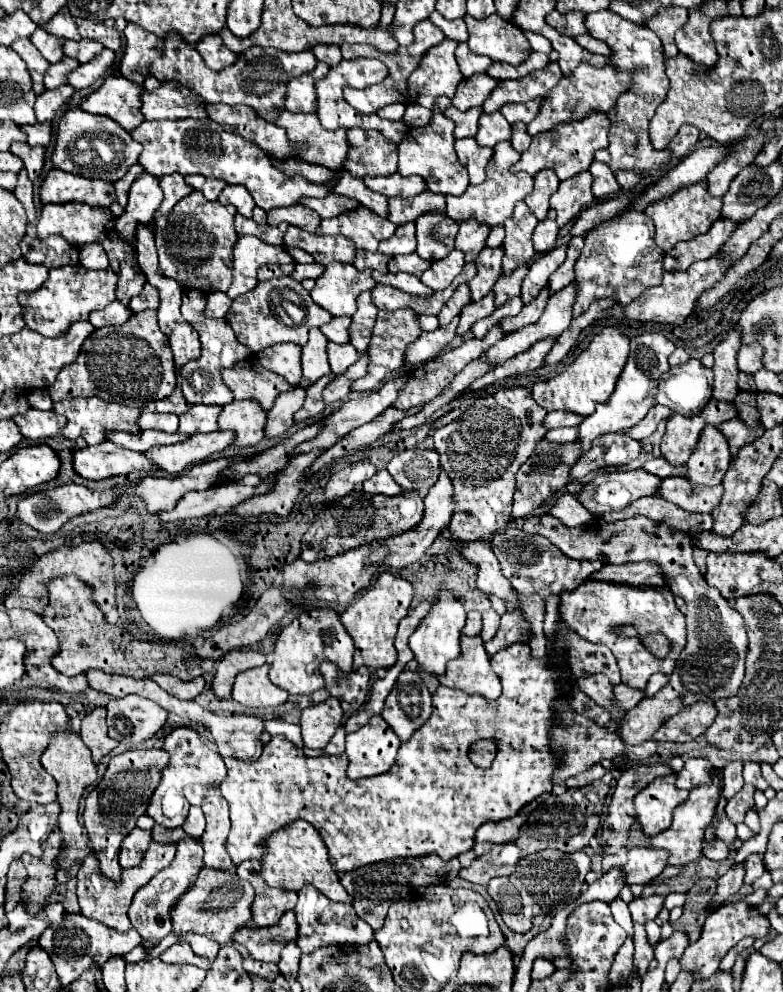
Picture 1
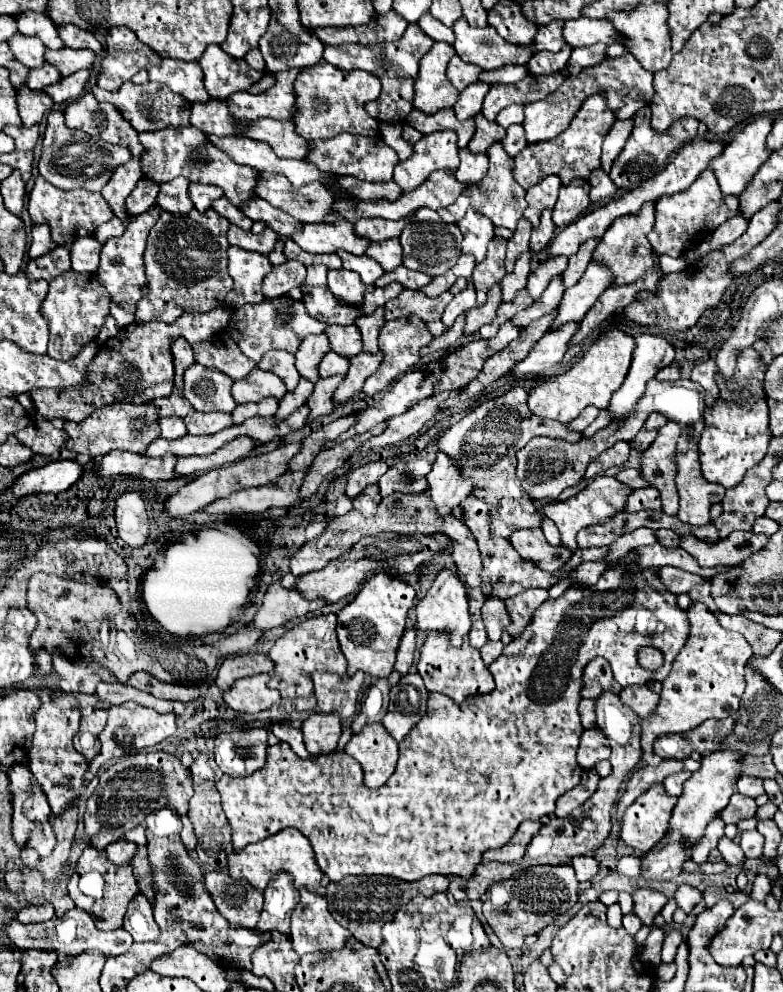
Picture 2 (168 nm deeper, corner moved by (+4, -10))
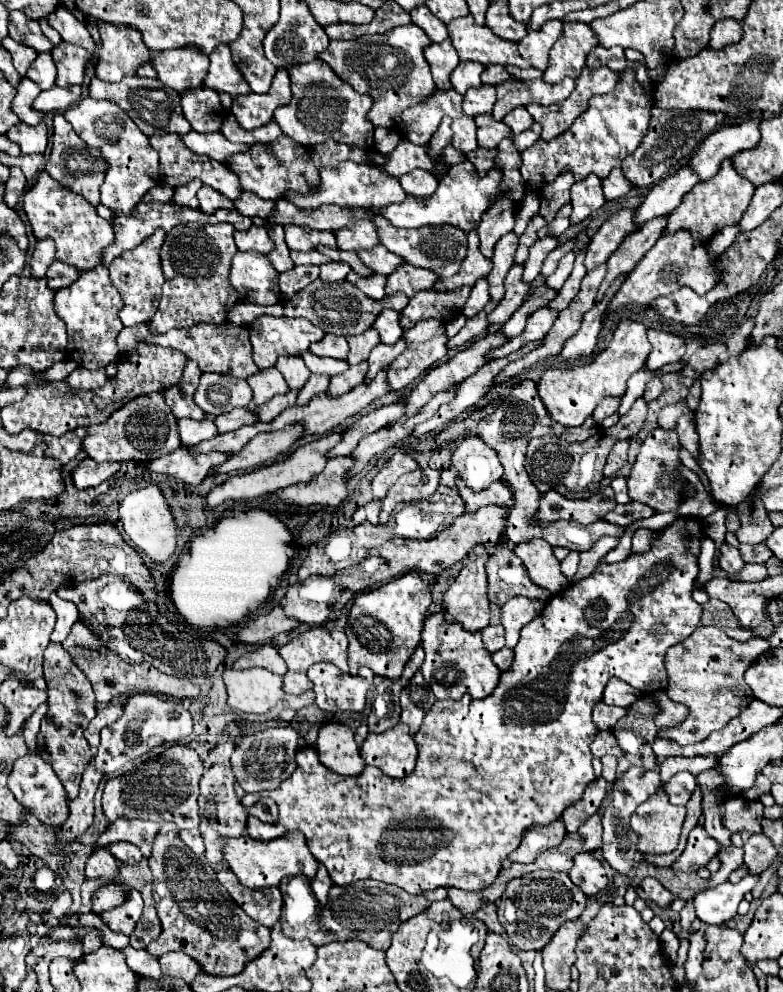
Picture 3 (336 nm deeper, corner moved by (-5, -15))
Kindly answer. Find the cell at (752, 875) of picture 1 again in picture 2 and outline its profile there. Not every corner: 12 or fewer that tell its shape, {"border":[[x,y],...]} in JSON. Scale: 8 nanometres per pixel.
{"border":[[721,837],[717,849],[729,865],[743,869],[745,855],[731,839]]}

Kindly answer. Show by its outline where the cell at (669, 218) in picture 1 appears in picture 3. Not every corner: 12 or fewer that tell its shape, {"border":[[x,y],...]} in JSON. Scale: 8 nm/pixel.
{"border":[[732,158],[668,218],[708,240],[744,216],[754,184]]}

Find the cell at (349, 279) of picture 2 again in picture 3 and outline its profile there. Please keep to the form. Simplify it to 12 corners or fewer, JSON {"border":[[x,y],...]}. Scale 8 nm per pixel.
{"border":[[356,272],[346,276],[366,296],[384,298],[386,276],[360,276]]}

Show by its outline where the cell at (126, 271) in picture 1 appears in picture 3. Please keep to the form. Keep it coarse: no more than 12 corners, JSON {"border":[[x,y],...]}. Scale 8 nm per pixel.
{"border":[[162,230],[114,258],[124,326],[148,322],[160,304]]}

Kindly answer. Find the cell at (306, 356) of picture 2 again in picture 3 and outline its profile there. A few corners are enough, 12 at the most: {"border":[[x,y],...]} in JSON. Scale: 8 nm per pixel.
{"border":[[326,334],[310,346],[318,356],[346,360],[348,342]]}

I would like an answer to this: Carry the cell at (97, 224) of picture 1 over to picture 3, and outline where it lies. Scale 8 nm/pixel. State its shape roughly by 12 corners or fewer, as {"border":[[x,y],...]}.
{"border":[[54,240],[36,244],[30,268],[34,278],[44,278],[54,262]]}

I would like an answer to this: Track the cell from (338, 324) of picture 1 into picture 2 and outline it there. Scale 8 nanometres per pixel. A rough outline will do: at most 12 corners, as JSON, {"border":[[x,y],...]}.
{"border":[[329,325],[331,349],[347,359],[361,353],[355,325]]}

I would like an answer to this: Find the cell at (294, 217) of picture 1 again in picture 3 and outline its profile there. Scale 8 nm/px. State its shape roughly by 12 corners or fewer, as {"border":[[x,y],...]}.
{"border":[[242,190],[234,202],[242,216],[266,218],[274,200],[262,200],[254,192]]}

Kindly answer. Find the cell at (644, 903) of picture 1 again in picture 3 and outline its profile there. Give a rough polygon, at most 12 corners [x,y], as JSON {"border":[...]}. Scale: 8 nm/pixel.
{"border":[[642,880],[640,886],[662,908],[674,896],[656,880]]}

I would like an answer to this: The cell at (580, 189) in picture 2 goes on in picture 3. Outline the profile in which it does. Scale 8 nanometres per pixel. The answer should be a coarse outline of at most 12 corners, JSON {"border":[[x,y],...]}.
{"border":[[596,174],[572,186],[578,224],[606,202]]}

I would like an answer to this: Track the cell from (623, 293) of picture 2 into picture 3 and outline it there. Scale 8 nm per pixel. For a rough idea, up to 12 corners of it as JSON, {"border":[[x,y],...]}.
{"border":[[664,234],[608,310],[648,306],[682,286],[706,294],[720,282],[708,240]]}

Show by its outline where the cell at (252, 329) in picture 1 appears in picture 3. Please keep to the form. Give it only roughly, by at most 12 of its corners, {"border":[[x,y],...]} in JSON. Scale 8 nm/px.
{"border":[[302,318],[250,324],[258,368],[296,356],[324,332]]}

